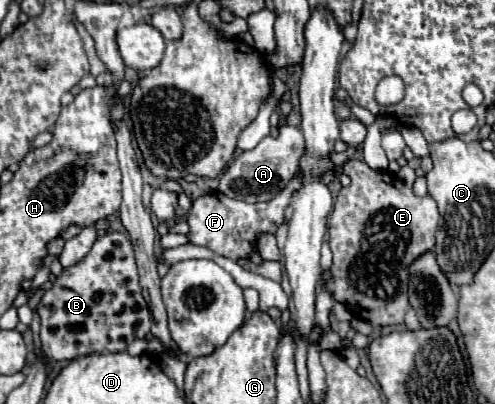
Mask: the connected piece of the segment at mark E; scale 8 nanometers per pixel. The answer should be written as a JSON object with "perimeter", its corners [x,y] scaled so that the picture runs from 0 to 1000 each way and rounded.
{"perimeter":[[[709,394],[697,408],[697,428],[709,438],[709,458],[693,463],[665,532],[665,606],[673,621],[673,700],[669,725],[693,755],[701,755],[721,785],[749,804],[806,804],[826,765],[826,651],[875,616],[867,587],[879,582],[887,552],[887,522],[871,488],[842,488],[830,463],[794,438],[790,423],[754,423],[737,399]]]}

